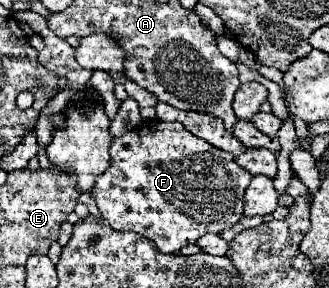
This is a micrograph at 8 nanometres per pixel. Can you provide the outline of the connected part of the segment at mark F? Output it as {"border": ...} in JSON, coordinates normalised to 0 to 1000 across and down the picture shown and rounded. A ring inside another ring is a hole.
{"border":[[[486,417],[432,424],[407,458],[383,458],[340,486],[334,549],[334,583],[292,618],[286,660],[274,667],[310,757],[322,757],[347,799],[419,806],[505,882],[535,882],[547,861],[596,847],[596,833],[632,806],[669,813],[736,757],[736,688],[766,604],[729,583],[705,535],[638,507],[614,479],[578,472],[553,431],[511,431]]]}

